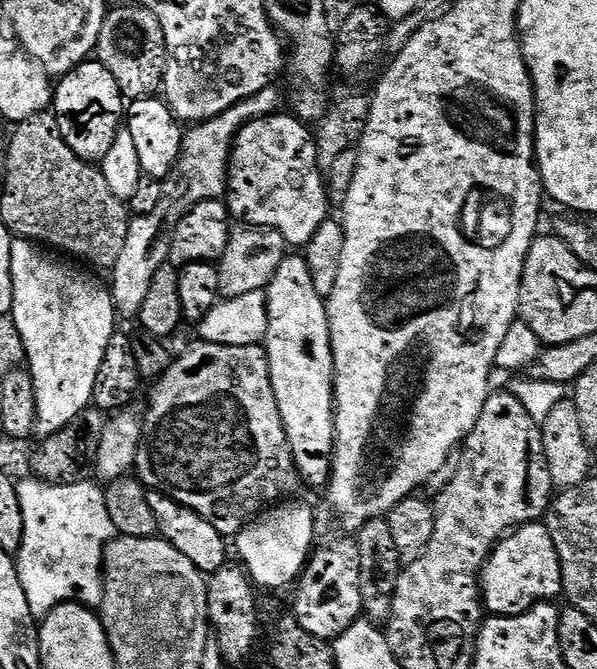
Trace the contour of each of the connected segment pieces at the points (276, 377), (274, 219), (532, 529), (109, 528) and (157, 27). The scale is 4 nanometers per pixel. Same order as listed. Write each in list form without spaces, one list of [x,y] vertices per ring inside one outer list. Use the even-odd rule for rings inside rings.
[[[285,255],[282,266],[278,266],[278,274],[274,274],[266,289],[269,318],[266,351],[274,398],[276,400],[334,400],[336,367],[332,357],[328,305],[315,290],[307,259],[303,255],[300,256]]]
[[[279,115],[252,120],[241,130],[232,147],[232,159],[229,161],[229,178],[226,194],[227,213],[234,219],[241,220],[245,225],[257,228],[273,229],[282,234],[289,246],[307,247],[316,233],[327,223],[330,202],[324,193],[323,173],[318,166],[317,146],[311,129],[300,122],[296,116]]]
[[[544,522],[521,524],[508,533],[492,550],[482,573],[482,604],[489,613],[515,616],[525,613],[537,602],[548,602],[551,596],[560,596],[564,579],[560,569],[554,538]]]
[[[27,479],[16,484],[24,533],[21,547],[14,559],[18,582],[22,583],[32,616],[42,620],[61,603],[75,602],[93,610],[97,609],[104,597],[104,547],[118,535],[114,522],[110,522],[110,510],[106,510],[104,488],[96,482],[48,484],[44,480]]]
[[[134,4],[124,8],[113,7],[99,30],[94,52],[97,60],[114,75],[120,93],[127,101],[149,97],[161,87],[165,72],[166,46],[161,24],[152,12],[137,8]]]

